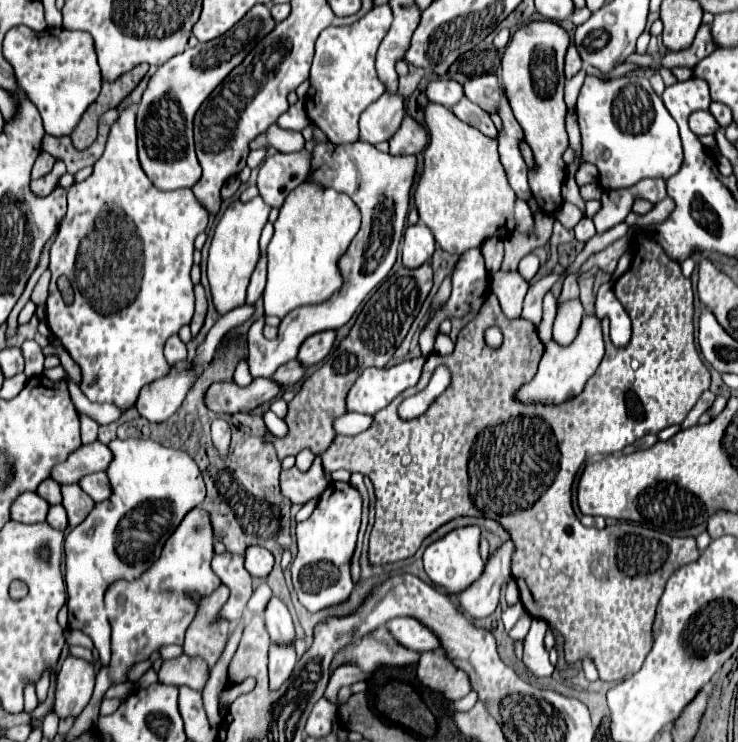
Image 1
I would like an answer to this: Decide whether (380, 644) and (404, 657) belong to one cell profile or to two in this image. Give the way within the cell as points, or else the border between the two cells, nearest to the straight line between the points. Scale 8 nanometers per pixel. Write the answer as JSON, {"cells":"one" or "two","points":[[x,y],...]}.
{"cells":"one","points":[[389,659]]}

